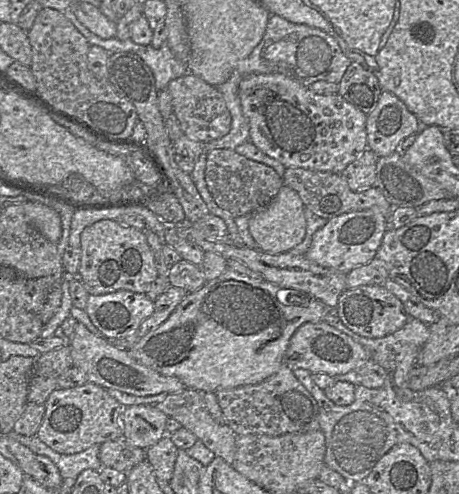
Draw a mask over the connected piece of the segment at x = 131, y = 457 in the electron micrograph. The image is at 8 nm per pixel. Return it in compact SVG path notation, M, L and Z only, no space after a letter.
M123 438L100 445L99 458L105 467L128 473L146 458L146 450L129 445Z

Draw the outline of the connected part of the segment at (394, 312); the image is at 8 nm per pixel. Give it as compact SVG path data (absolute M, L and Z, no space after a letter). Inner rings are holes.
M366 285L346 289L336 305L342 323L351 331L367 338L381 338L402 328L409 319L402 302L383 285Z

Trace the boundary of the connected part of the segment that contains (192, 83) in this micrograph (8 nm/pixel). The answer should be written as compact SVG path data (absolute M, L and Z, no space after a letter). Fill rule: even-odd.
M188 73L169 82L166 88L171 96L173 112L183 133L202 143L222 138L231 129L231 115L218 87Z

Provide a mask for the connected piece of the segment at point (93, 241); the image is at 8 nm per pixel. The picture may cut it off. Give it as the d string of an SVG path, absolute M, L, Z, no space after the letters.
M100 220L86 227L80 236L81 259L78 277L90 295L118 290L144 293L158 278L146 233L116 220Z

